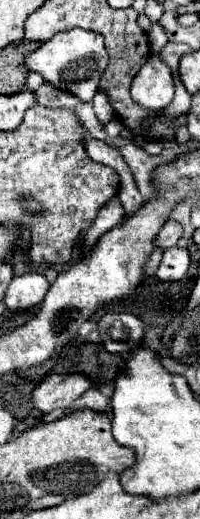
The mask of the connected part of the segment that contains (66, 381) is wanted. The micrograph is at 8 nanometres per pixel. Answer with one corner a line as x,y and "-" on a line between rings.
50,375
32,391
32,403
42,413
66,409
74,399
90,389
90,385
92,381
86,375

